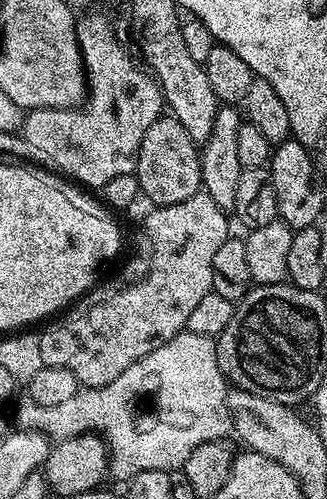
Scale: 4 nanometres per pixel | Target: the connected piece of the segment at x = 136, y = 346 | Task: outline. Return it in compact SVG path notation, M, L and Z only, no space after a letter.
M205 192L188 196L188 200L180 200L180 204L154 206L151 211L146 218L146 246L154 257L154 266L146 258L128 263L122 270L123 278L103 281L87 290L61 317L54 320L59 322L51 321L46 324L51 326L43 325L42 332L37 335L44 366L68 368L68 372L76 376L79 387L100 388L104 384L112 384L112 380L116 380L120 372L132 368L136 360L168 344L168 340L186 330L188 316L192 316L196 304L213 291L212 259L216 257L220 244L224 244L224 240L232 234L227 211L222 210L216 200Z

